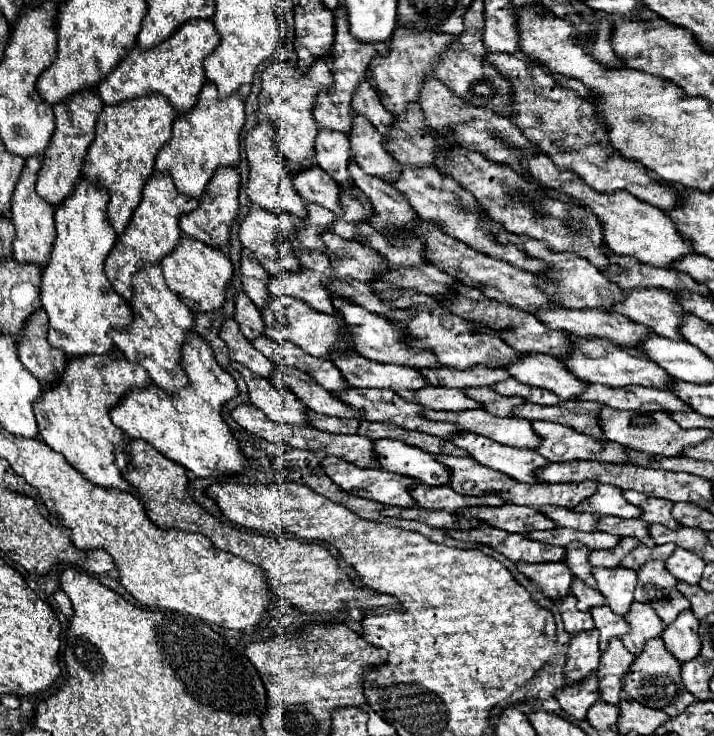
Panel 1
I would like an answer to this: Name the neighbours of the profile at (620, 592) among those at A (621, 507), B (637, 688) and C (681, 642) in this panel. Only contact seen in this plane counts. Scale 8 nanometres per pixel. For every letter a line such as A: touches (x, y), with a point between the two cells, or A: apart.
A: apart
B: apart
C: apart

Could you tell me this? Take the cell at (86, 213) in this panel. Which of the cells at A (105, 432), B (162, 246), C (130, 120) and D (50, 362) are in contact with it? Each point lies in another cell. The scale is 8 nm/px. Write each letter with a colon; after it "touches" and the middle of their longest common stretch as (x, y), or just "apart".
A: touches (90, 355)
B: touches (107, 276)
C: touches (107, 202)
D: touches (47, 334)

